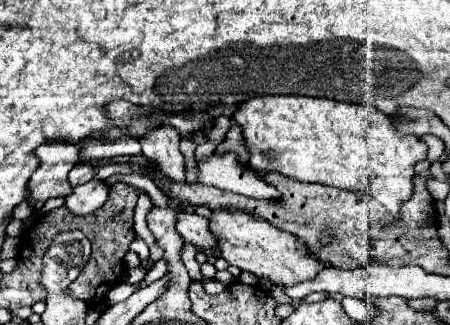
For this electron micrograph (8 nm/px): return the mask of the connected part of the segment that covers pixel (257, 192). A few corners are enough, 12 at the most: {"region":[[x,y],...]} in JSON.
{"region":[[235,153],[197,161],[197,181],[251,199],[279,201]]}

